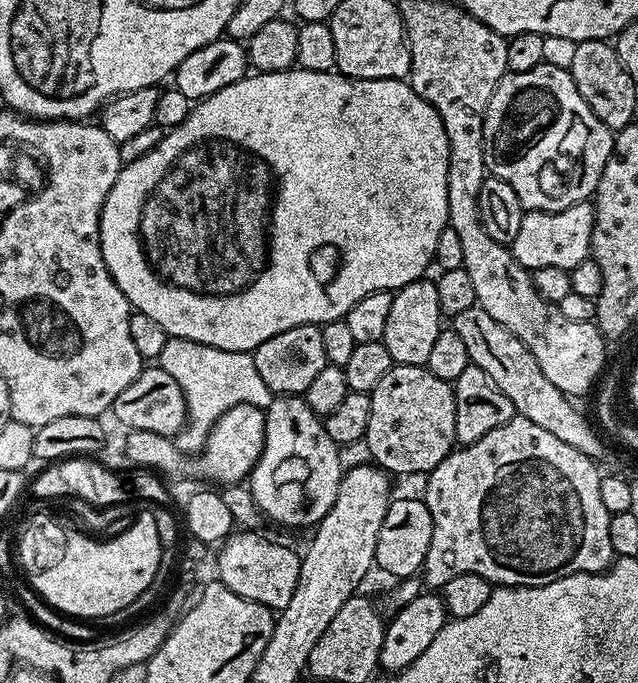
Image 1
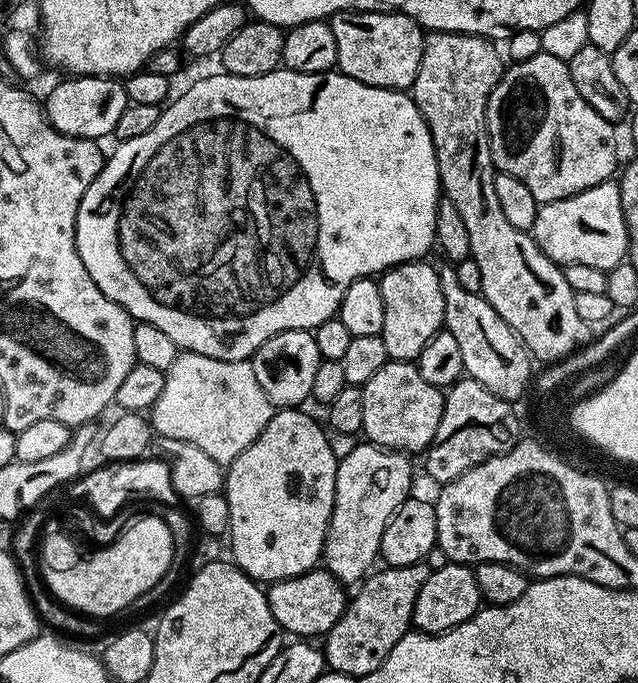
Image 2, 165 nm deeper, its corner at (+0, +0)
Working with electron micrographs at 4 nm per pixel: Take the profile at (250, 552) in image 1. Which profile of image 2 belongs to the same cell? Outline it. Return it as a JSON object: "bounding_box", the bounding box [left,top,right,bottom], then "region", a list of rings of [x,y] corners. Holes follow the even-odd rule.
{"bounding_box":[267,566,346,638],"region":[[[317,566],[306,574],[295,576],[289,580],[274,580],[267,585],[268,605],[281,629],[292,638],[323,638],[329,630],[342,618],[346,603],[345,585],[333,576],[327,568]]]}

